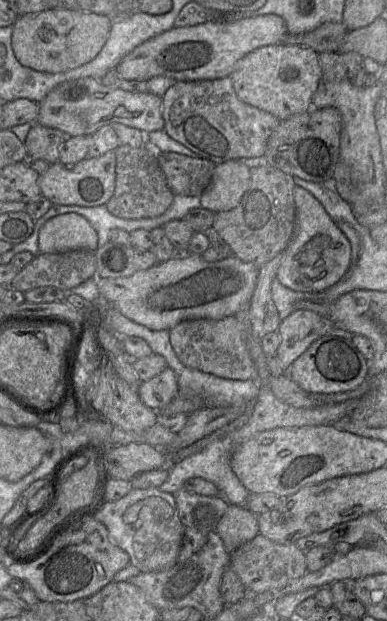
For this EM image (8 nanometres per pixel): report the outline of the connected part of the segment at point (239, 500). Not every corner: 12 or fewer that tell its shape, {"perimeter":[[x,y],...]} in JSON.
{"perimeter":[[232,434],[170,468],[159,487],[175,494],[195,477],[213,483],[231,505],[249,492],[230,466]]}

